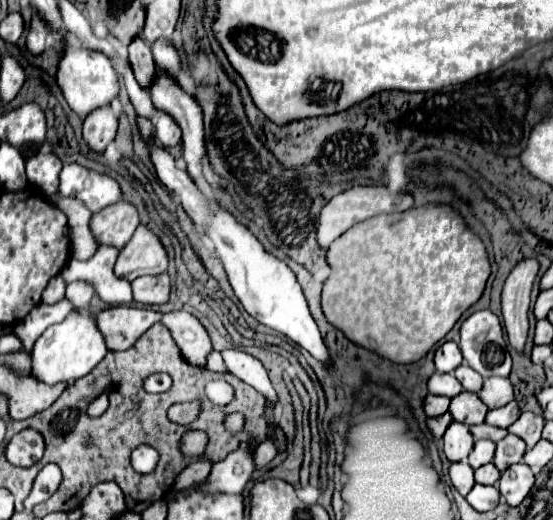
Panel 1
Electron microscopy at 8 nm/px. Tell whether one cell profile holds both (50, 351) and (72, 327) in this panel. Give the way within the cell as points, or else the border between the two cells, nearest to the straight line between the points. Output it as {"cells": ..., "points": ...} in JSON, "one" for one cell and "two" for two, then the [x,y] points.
{"cells":"one","points":[[62,339]]}

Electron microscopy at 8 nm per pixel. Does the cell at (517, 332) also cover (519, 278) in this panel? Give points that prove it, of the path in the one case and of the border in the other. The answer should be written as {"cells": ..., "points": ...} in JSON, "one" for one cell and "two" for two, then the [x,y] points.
{"cells":"one","points":[[517,305]]}

